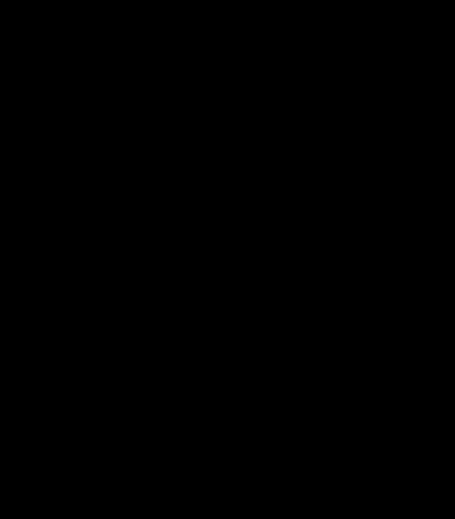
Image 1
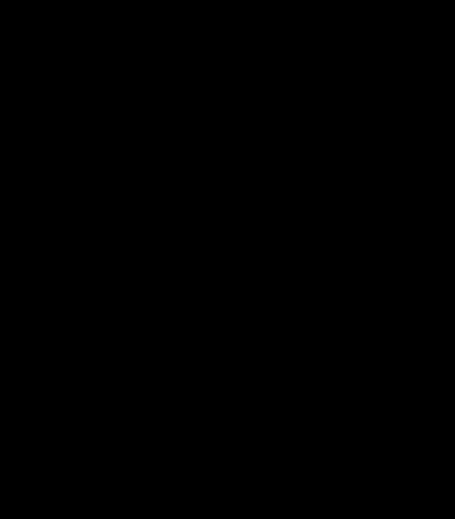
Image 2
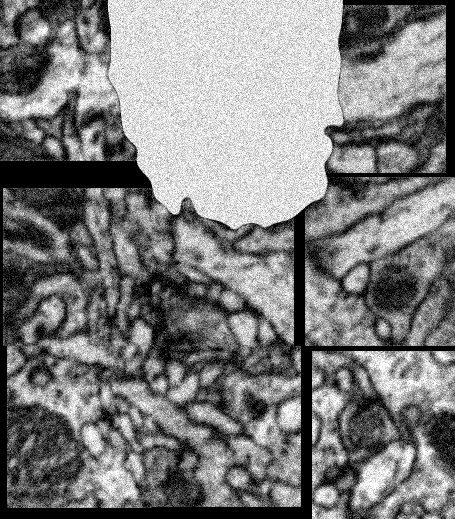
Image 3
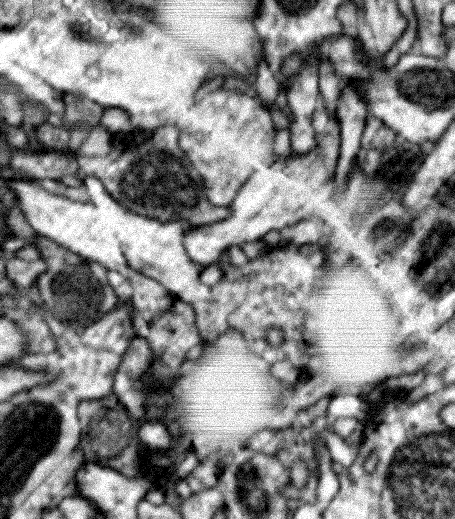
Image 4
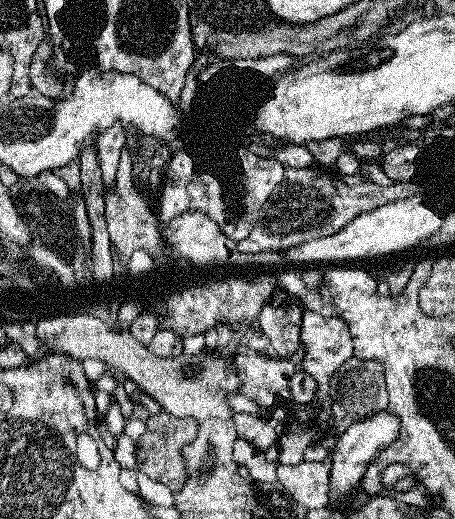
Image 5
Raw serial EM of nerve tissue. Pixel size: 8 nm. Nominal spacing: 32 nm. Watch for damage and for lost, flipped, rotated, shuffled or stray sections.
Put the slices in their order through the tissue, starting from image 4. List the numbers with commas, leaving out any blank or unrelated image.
4, 5, 3

